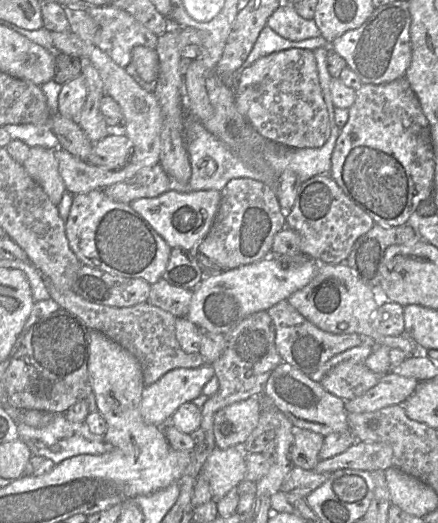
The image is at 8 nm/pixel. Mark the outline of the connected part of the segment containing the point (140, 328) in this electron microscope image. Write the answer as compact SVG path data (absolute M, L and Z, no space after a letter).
M48 283L51 298L71 314L80 318L90 330L98 330L114 342L133 354L139 361L144 384L151 385L169 371L185 368L197 369L206 362L200 353L185 353L176 338L175 323L177 317L147 302L132 307L111 307L92 303L73 290L60 291Z

